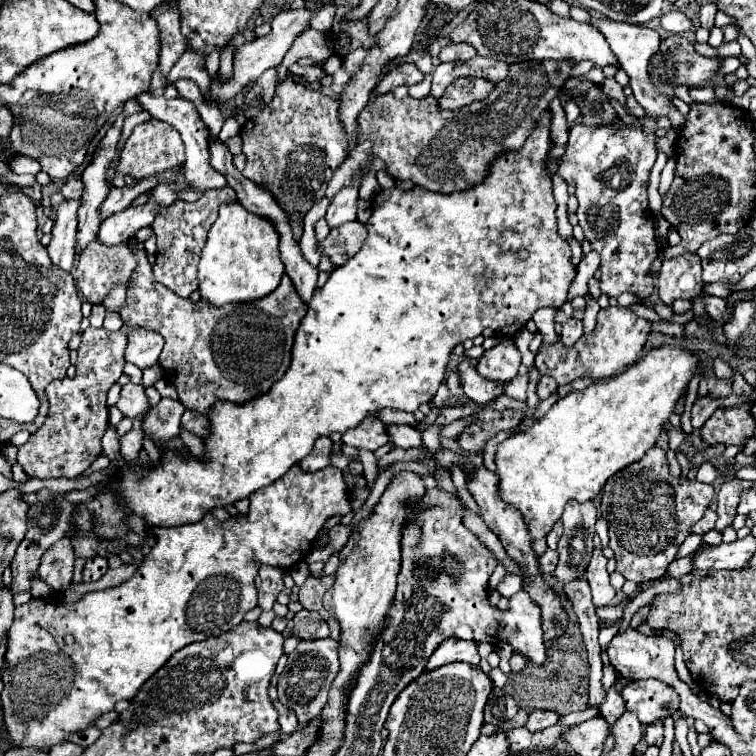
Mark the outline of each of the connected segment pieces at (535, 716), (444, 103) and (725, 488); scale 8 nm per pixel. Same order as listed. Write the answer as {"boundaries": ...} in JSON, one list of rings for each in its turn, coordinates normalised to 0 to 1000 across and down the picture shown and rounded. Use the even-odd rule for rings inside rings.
{"boundaries":[[[[706,939],[706,942],[701,942],[693,963],[701,968],[712,968],[725,960],[733,960],[738,955],[738,950],[741,950],[741,944],[730,942],[730,939]]],[[[608,103],[590,116],[587,127],[579,135],[582,135],[582,143],[608,143],[614,138],[640,130],[651,119],[653,119],[653,111],[640,103]]],[[[960,635],[950,651],[950,690],[947,690],[947,701],[958,701],[960,696],[968,693],[971,683],[974,683],[974,669],[979,661],[979,651],[992,646],[995,638],[987,635]]]]}

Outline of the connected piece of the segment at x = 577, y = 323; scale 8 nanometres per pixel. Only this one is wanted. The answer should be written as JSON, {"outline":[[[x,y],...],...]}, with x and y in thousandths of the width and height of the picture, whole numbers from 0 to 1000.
{"outline":[[[751,421],[751,423],[743,429],[743,439],[741,439],[743,452],[746,452],[749,458],[757,458],[767,444],[770,444],[770,423]]]}

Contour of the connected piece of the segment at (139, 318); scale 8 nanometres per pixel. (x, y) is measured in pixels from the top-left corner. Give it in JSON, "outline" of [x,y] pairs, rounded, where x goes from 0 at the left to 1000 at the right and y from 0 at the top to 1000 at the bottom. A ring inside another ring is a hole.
{"outline":[[[175,317],[175,325],[183,336],[183,354],[175,365],[159,421],[167,431],[204,437],[217,444],[220,455],[212,468],[212,484],[228,493],[238,532],[246,540],[272,548],[288,526],[325,532],[357,516],[368,503],[368,492],[378,492],[384,481],[389,439],[405,415],[405,402],[399,402],[397,389],[389,384],[384,365],[376,362],[362,389],[352,394],[283,407],[270,397],[257,402],[249,394],[235,394],[235,389],[206,373],[190,325],[183,317]]]}

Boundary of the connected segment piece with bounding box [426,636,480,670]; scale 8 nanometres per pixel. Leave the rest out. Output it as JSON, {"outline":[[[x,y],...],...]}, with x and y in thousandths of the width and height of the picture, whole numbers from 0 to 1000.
{"outline":[[[595,841],[590,849],[585,849],[585,854],[579,854],[579,860],[571,865],[571,870],[563,878],[563,886],[574,886],[579,881],[587,881],[593,876],[619,876],[619,878],[632,878],[635,868],[632,868],[632,857],[627,847],[608,847]]]}

